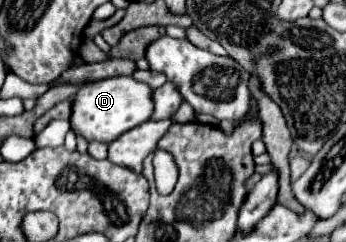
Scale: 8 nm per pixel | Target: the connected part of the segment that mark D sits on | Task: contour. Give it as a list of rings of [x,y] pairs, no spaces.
[[[118,75],[118,77],[108,77],[102,81],[86,83],[74,99],[70,121],[72,121],[72,129],[80,133],[82,137],[86,137],[86,141],[98,139],[102,143],[110,143],[122,133],[148,121],[152,113],[154,113],[152,89],[146,87],[146,83],[136,81],[134,77]]]

